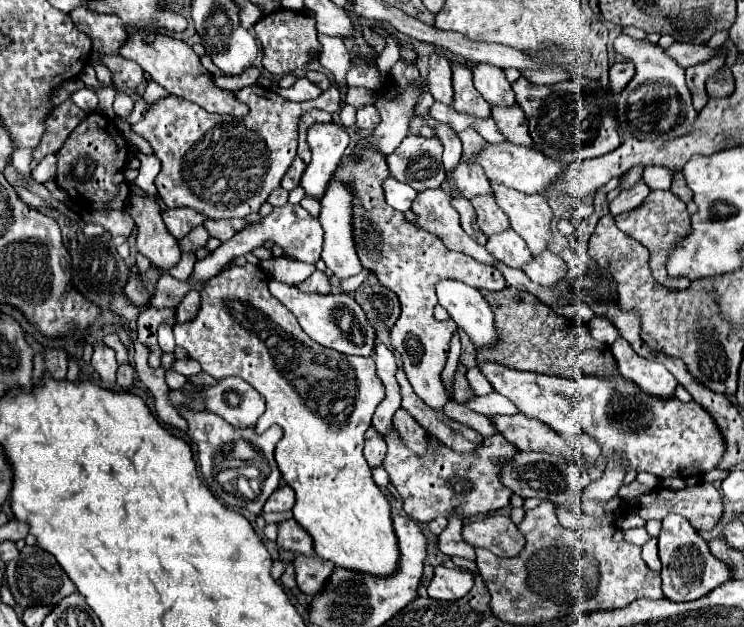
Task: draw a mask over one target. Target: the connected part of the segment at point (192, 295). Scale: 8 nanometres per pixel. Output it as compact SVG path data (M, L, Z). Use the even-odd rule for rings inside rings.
M188 292L184 296L184 300L177 306L176 320L181 320L181 324L190 322L192 318L196 318L198 312L198 304L200 304L200 294L198 292Z

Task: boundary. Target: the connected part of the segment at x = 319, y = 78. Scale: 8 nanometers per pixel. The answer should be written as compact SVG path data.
M308 70L306 72L306 78L310 80L310 82L314 82L318 88L322 88L322 90L326 90L328 86L330 86L330 80L328 80L328 76L324 74L324 72L314 72L314 70Z

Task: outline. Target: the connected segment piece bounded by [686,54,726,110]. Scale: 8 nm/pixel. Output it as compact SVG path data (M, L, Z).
M714 54L714 58L686 68L686 84L694 96L694 108L696 110L702 110L702 106L706 106L706 102L708 102L708 94L704 90L706 78L710 74L714 74L724 62L726 62L726 54Z

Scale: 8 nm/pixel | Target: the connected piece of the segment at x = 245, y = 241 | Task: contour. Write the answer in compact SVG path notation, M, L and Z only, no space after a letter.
M286 204L280 208L274 208L266 218L262 218L260 222L248 224L244 230L240 230L234 238L230 238L228 242L224 242L220 248L216 248L212 254L208 254L206 258L198 260L194 264L194 270L190 274L190 278L186 280L192 288L204 284L206 280L210 280L212 276L216 276L226 262L230 262L234 256L242 256L252 252L254 248L262 246L266 240L272 240L274 244L278 244L286 256L306 262L306 264L316 264L320 260L320 252L322 252L322 226L318 222L318 218L312 218L302 206L294 206L294 204Z

